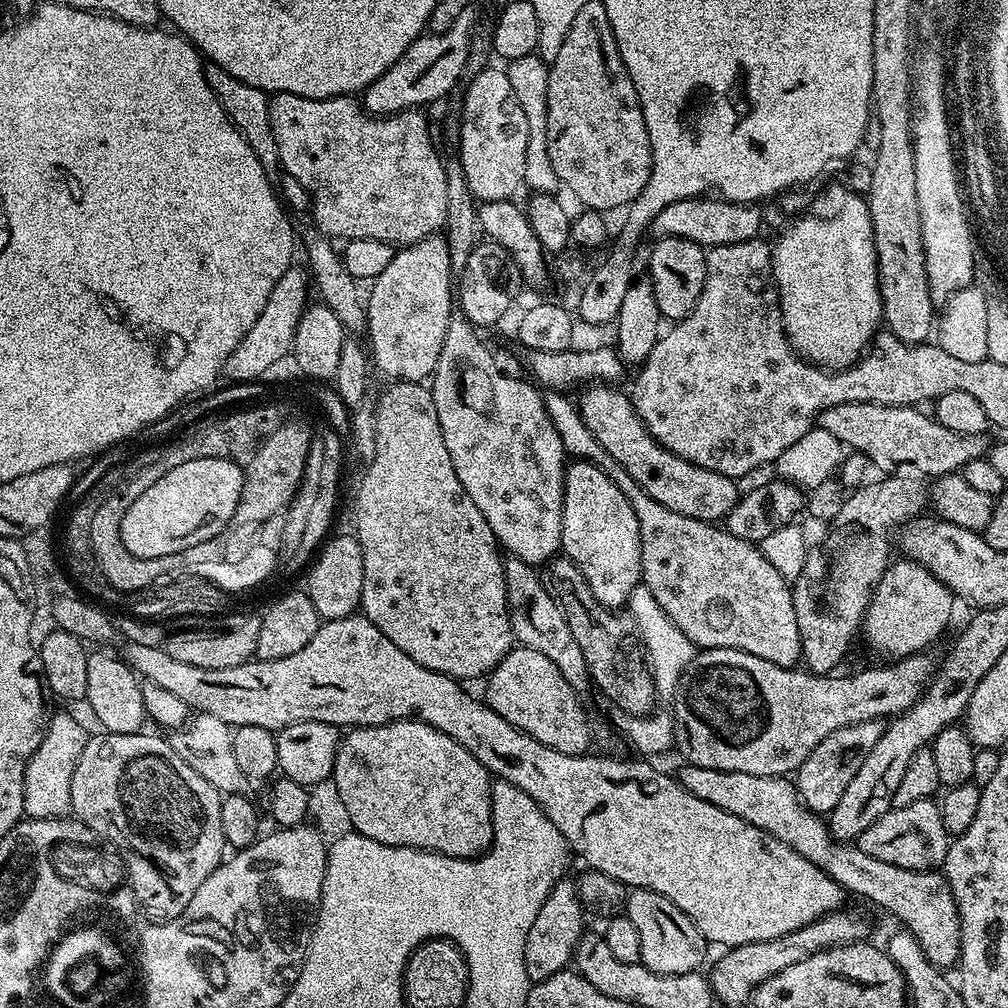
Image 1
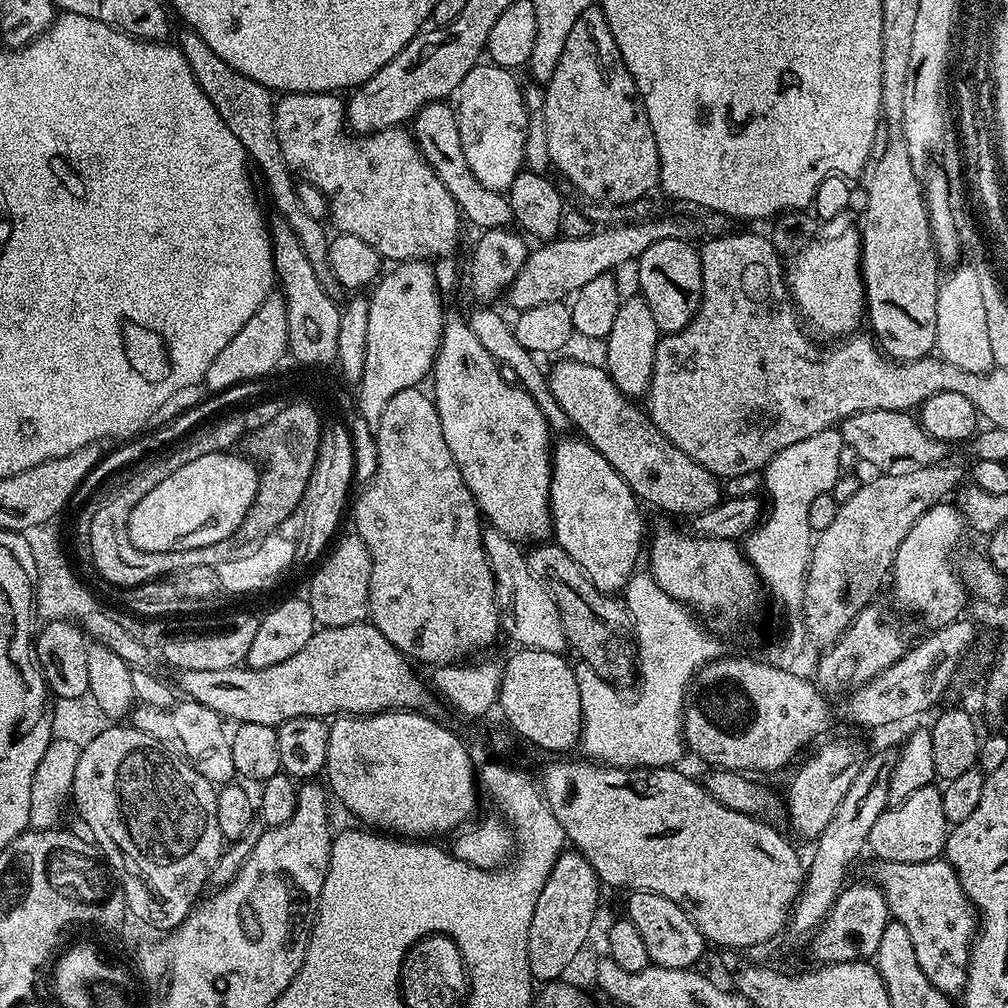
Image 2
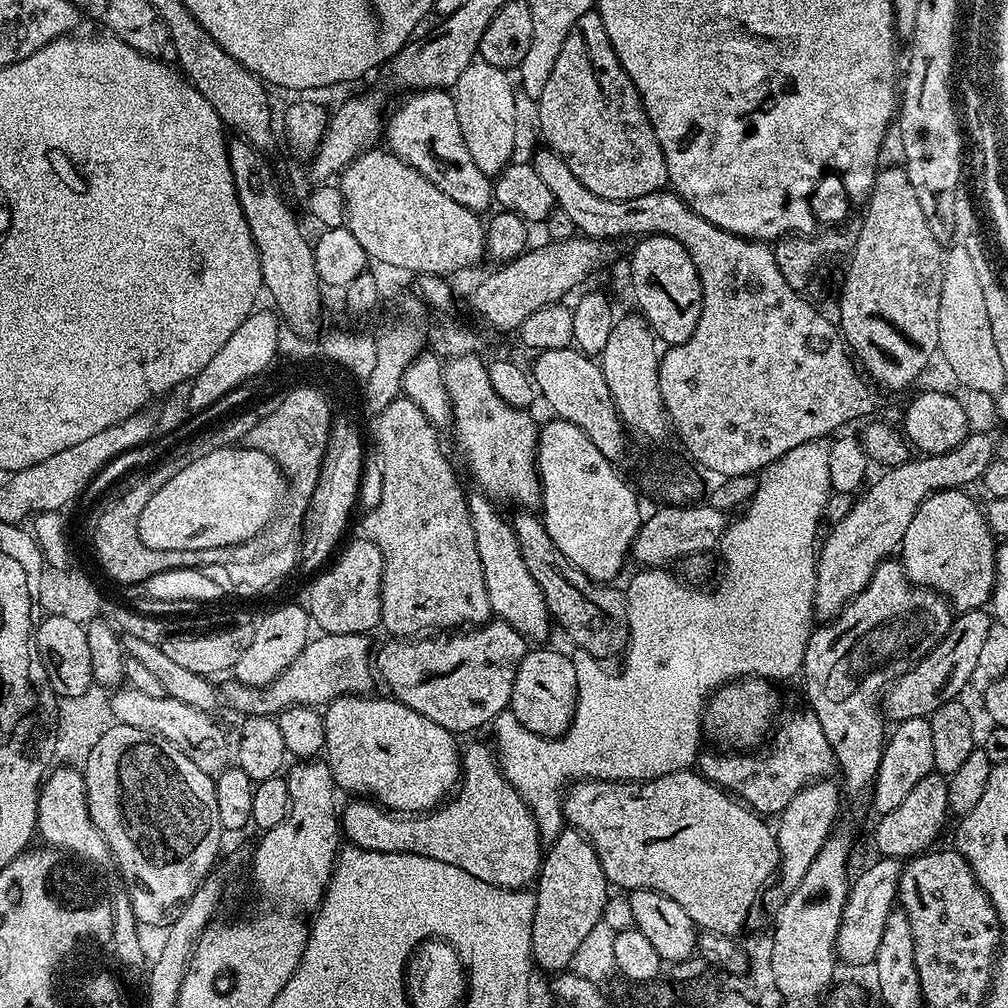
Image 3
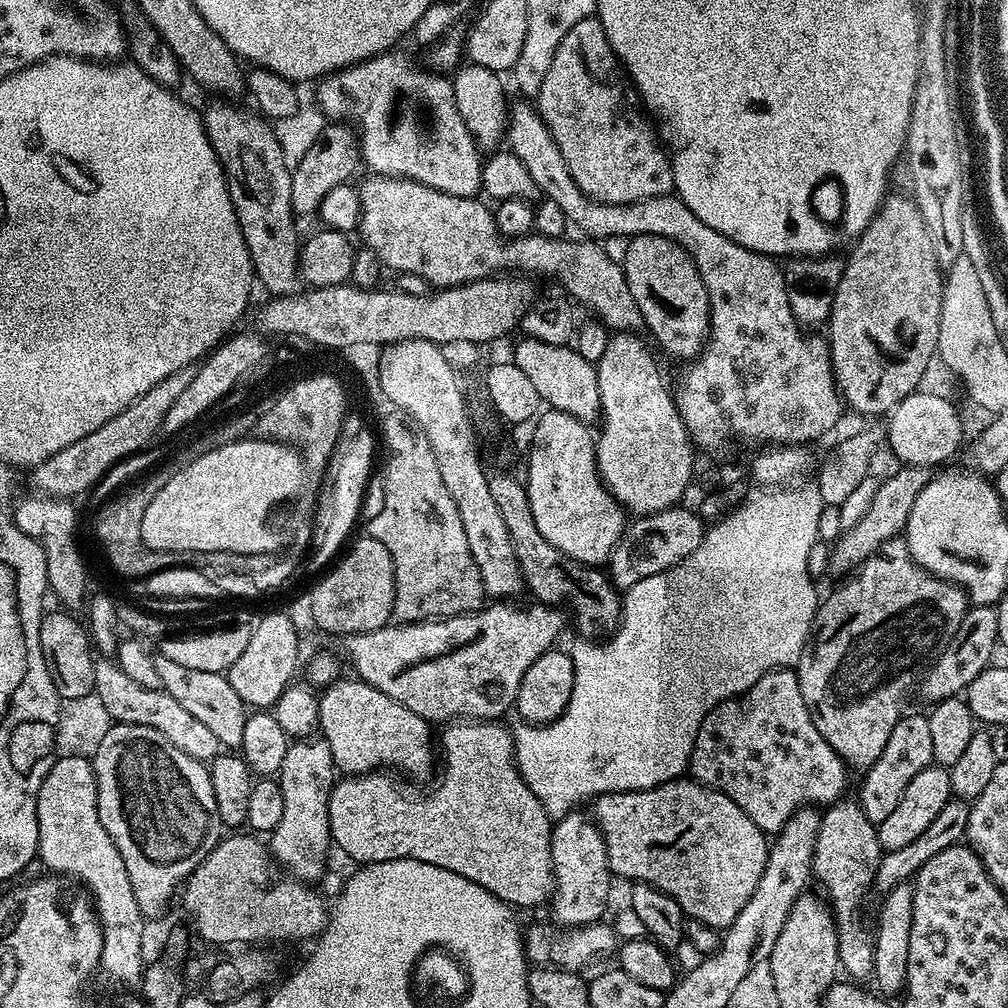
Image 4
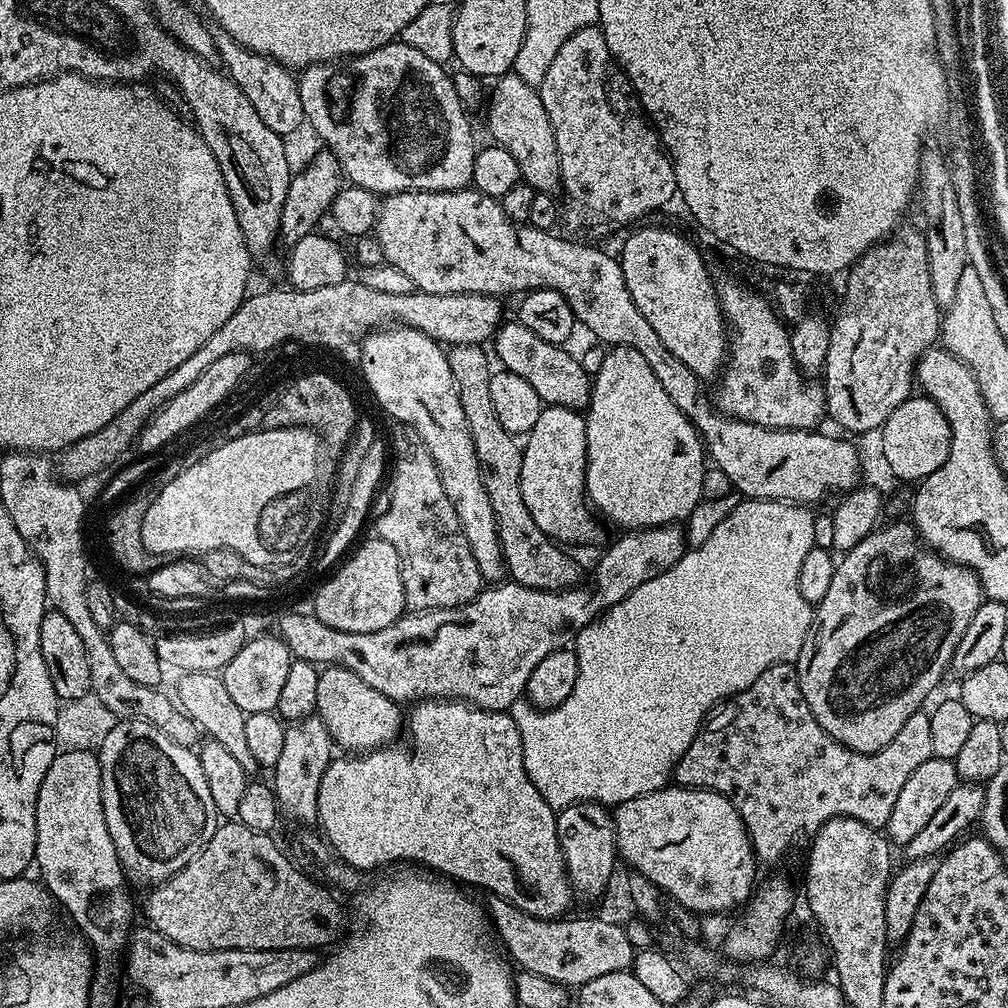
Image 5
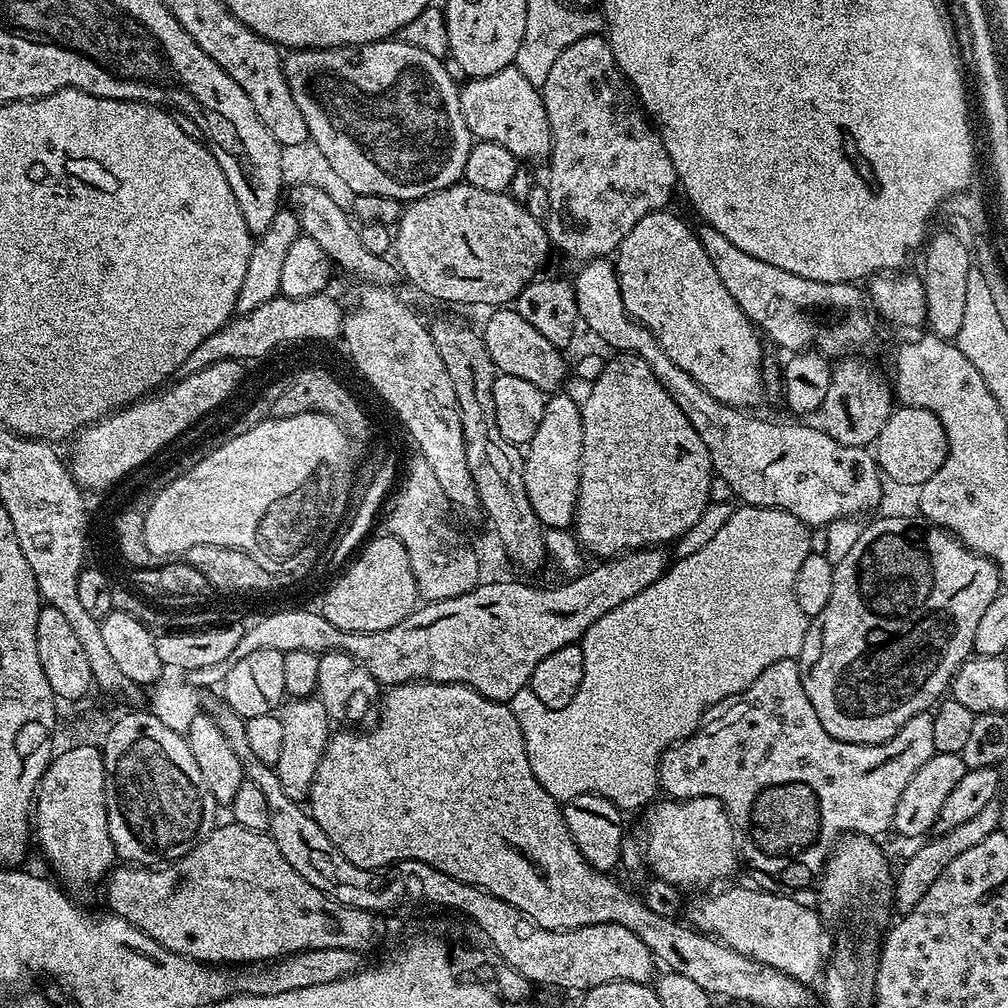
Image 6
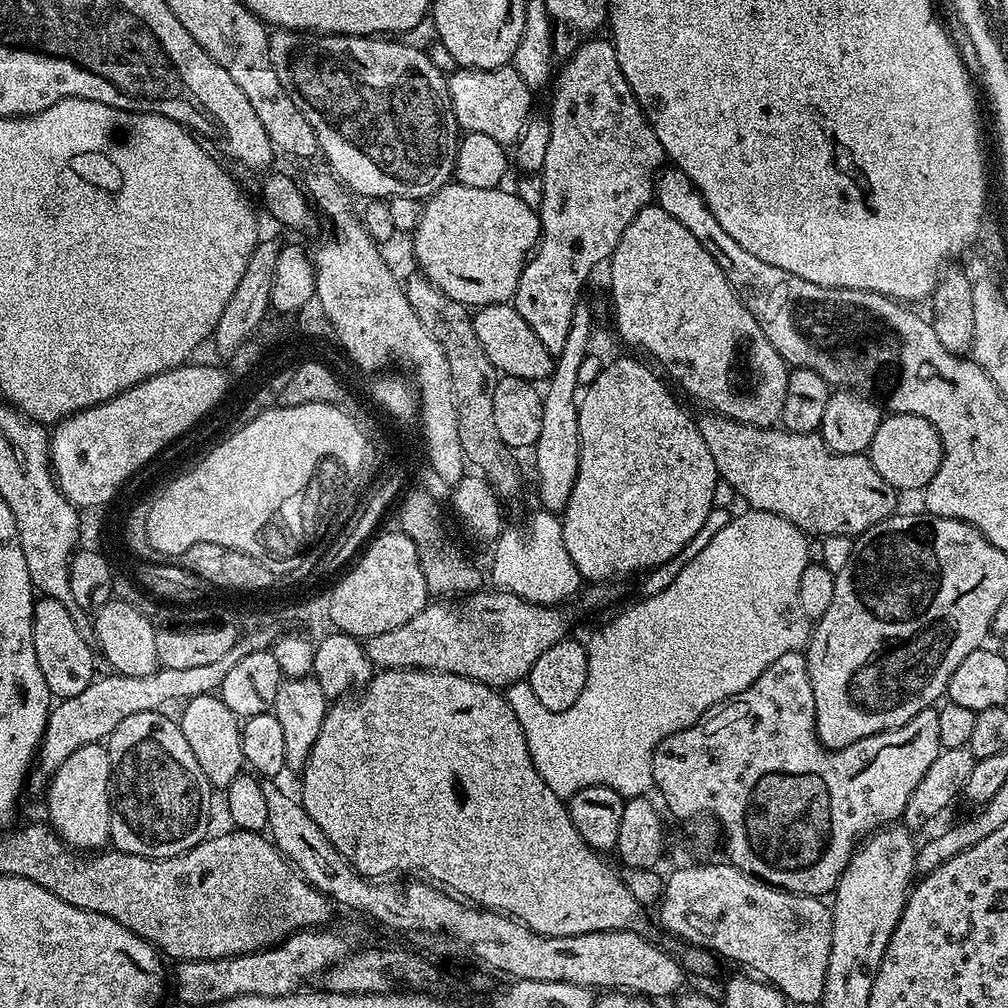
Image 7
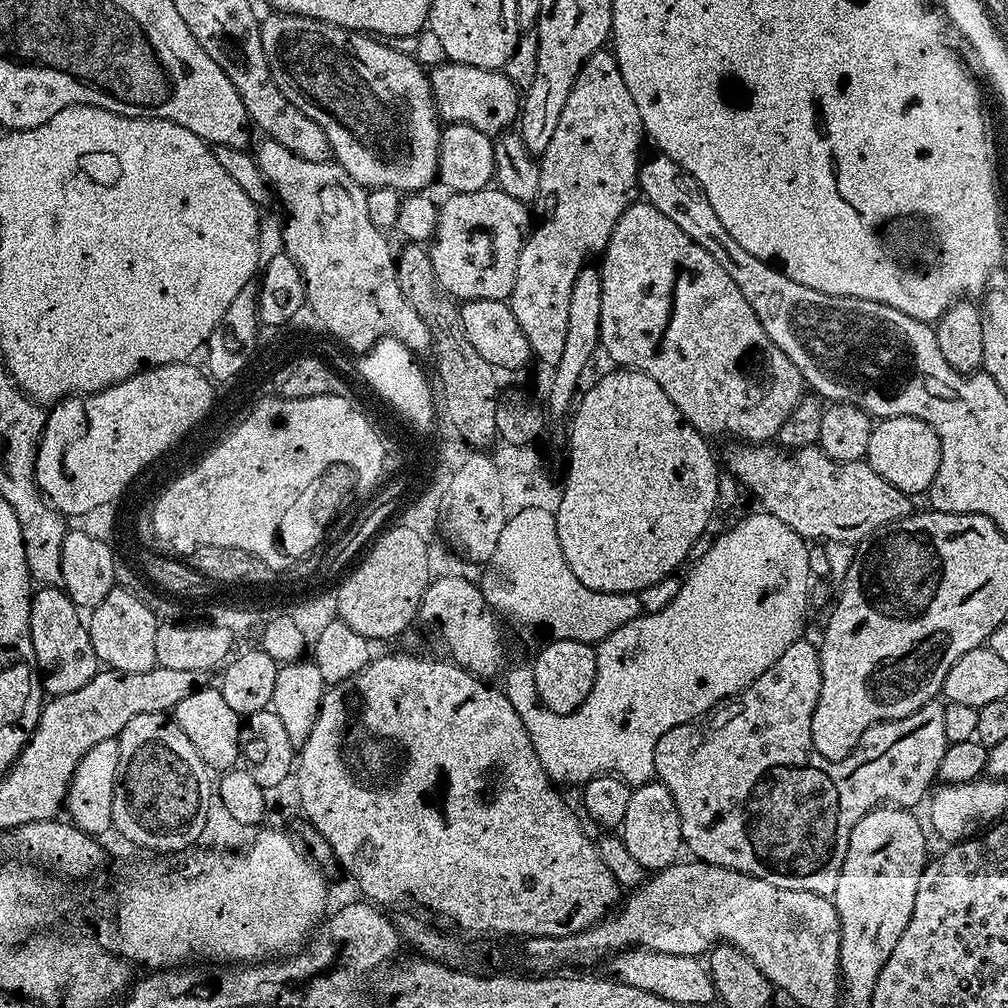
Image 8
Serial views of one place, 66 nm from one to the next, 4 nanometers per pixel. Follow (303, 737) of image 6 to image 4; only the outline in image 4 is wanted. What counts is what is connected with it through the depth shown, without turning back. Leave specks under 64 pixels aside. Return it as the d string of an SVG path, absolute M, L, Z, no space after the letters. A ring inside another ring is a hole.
M305 738L289 743L286 759L278 773L282 786L282 822L278 822L276 829L270 834L270 851L272 859L280 866L289 864L291 875L297 880L315 882L324 872L324 863L328 860L328 848L332 844L330 830L330 814L328 813L328 799L332 793L334 775L337 771L334 758L330 754L330 746L323 738Z

